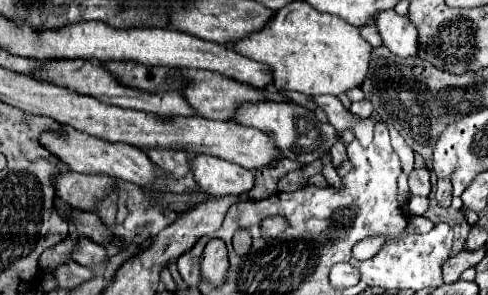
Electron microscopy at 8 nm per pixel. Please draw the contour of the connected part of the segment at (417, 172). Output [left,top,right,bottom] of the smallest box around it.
[409,169,431,197]

